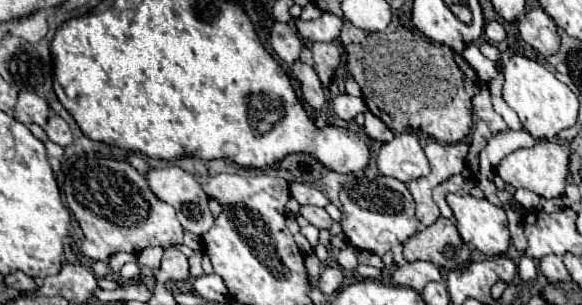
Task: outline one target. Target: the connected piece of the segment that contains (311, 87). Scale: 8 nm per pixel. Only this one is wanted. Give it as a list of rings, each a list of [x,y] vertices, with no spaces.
[[[295,61],[293,63],[293,73],[295,77],[299,79],[301,87],[303,87],[303,95],[305,95],[305,101],[315,107],[315,109],[321,109],[325,105],[325,93],[323,93],[323,87],[321,87],[321,81],[315,73],[315,69],[311,65],[305,65],[301,61]]]

